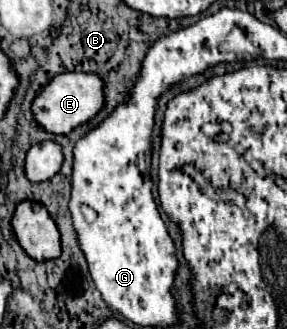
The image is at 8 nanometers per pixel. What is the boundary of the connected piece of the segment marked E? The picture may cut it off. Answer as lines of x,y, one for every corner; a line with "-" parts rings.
72,71
72,73
60,73
52,77
32,101
30,109
34,115
34,123
48,133
70,133
74,127
86,123
102,109
104,103
102,87
104,87
102,79
92,73

